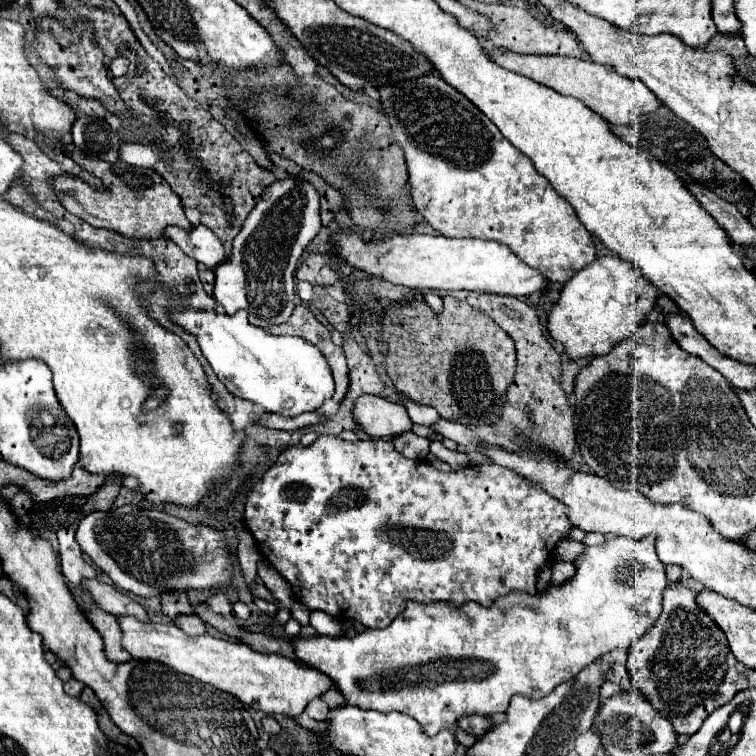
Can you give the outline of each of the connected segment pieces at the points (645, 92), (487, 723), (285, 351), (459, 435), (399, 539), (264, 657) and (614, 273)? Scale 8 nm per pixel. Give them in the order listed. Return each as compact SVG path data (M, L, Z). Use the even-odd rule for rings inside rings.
M486 48L488 56L492 62L498 66L512 70L516 74L522 74L526 78L532 78L560 94L570 94L584 102L592 112L600 114L608 124L632 124L634 116L656 112L660 102L658 98L648 90L646 84L634 78L626 78L616 74L612 66L606 64L596 64L592 60L582 60L582 58L568 58L568 56L542 56L542 54L518 54L518 52L508 52L500 48Z
M464 716L458 722L458 728L478 738L478 736L484 736L492 728L492 720L488 716Z
M184 308L176 310L170 320L198 340L202 356L230 394L254 402L266 412L282 416L316 412L334 394L332 370L314 344L294 336L272 336L250 324L244 310L230 316L214 310Z
M440 418L440 420L438 420L436 424L432 424L430 428L432 428L436 434L442 434L444 438L450 438L450 440L454 440L456 444L464 446L466 452L470 452L470 450L472 450L472 444L476 444L476 440L478 440L478 436L476 436L472 430L464 428L464 426L458 424L458 422L448 422L448 420L444 420L444 418Z
M320 436L312 446L292 446L282 450L276 464L252 486L252 494L246 500L246 526L258 542L260 554L282 574L282 578L292 586L292 592L298 602L306 604L310 610L322 610L334 618L354 618L366 628L386 628L396 614L404 610L406 600L420 604L432 602L450 602L462 606L466 602L478 602L482 606L492 606L498 596L506 596L512 590L536 592L536 576L540 568L548 562L552 550L560 540L564 540L572 528L568 516L564 516L564 506L552 496L524 484L520 476L512 476L506 468L496 468L494 464L468 466L454 472L442 472L430 466L424 460L408 460L392 448L388 440L358 440L344 442L336 436Z
M132 616L118 618L122 628L122 646L136 660L158 660L176 672L194 676L200 682L212 684L232 696L236 696L242 704L248 704L254 710L262 710L266 714L292 714L298 716L304 712L310 700L320 698L334 682L322 672L312 672L298 662L284 658L280 654L262 654L252 650L248 644L234 640L212 638L210 634L188 636L174 624L162 626L154 622L140 622Z
M602 256L564 284L560 300L548 314L548 332L564 346L570 360L604 356L618 342L636 332L640 322L654 308L656 296L658 290L652 288L640 270L634 270L618 256Z

